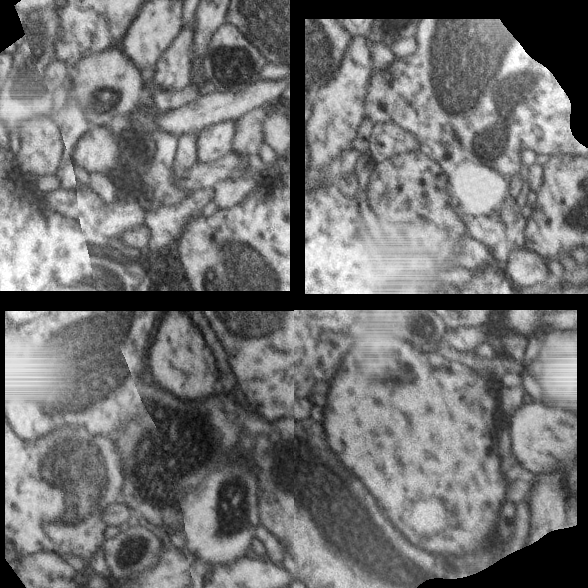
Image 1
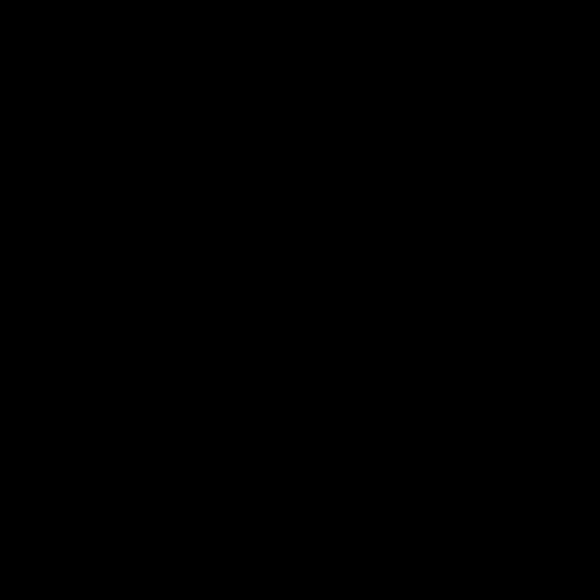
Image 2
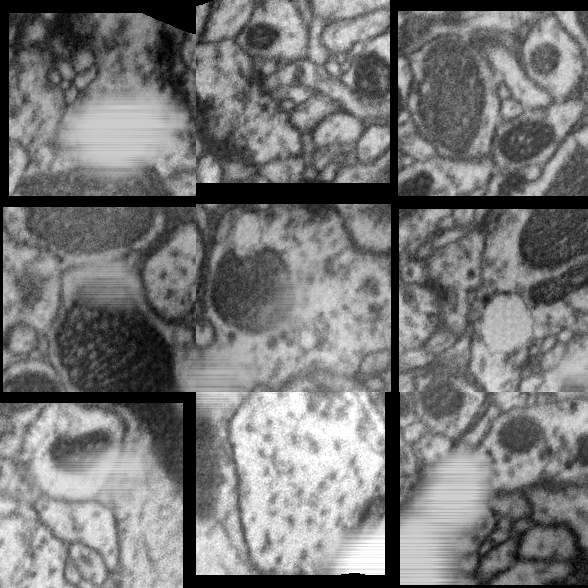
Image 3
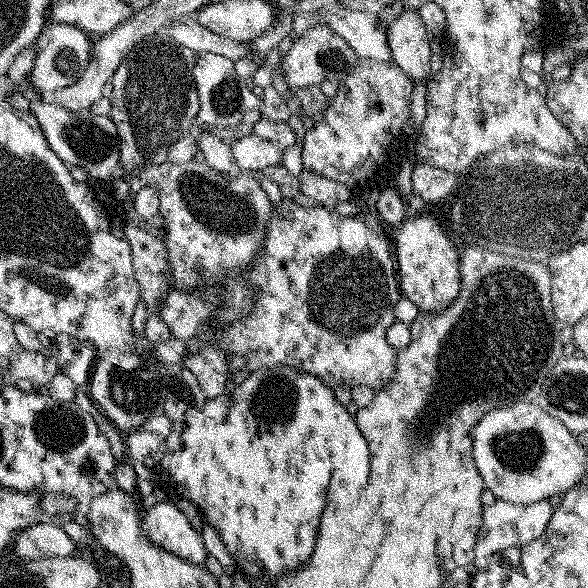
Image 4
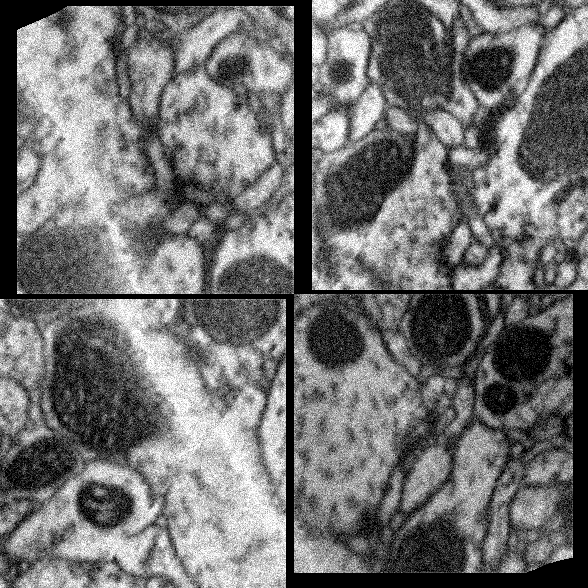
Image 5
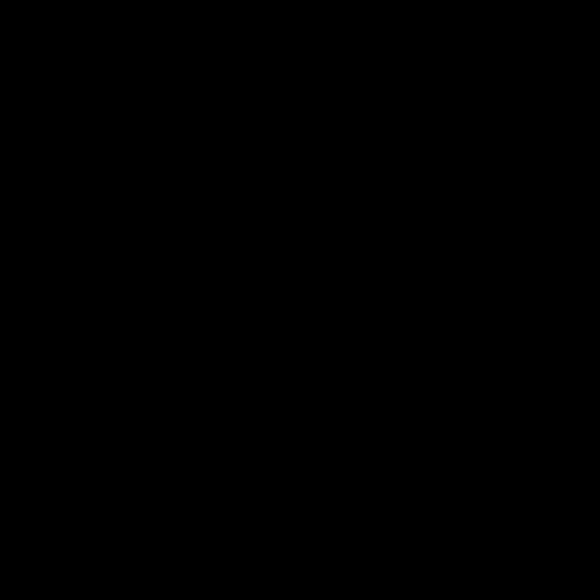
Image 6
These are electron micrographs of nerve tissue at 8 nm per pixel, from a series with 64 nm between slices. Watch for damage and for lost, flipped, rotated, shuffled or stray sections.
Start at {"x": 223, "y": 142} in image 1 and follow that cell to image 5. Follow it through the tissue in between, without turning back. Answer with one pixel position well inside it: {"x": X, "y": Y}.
{"x": 329, "y": 133}

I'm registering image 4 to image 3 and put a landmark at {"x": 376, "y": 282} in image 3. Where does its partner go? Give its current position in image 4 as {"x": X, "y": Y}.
{"x": 226, "y": 284}

